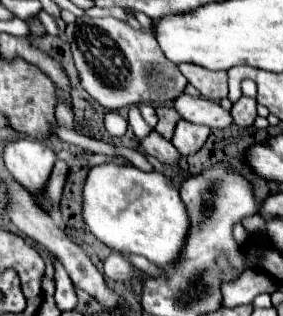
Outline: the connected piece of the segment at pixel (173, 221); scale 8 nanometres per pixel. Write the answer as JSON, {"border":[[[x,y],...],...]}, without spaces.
{"border":[[[102,164],[90,168],[82,188],[82,220],[88,230],[112,250],[146,256],[156,266],[166,266],[166,262],[174,262],[174,258],[178,258],[182,242],[186,238],[186,230],[190,228],[190,220],[186,218],[186,206],[180,200],[180,192],[170,186],[168,178],[162,172],[142,172],[134,166],[122,164]]]}

